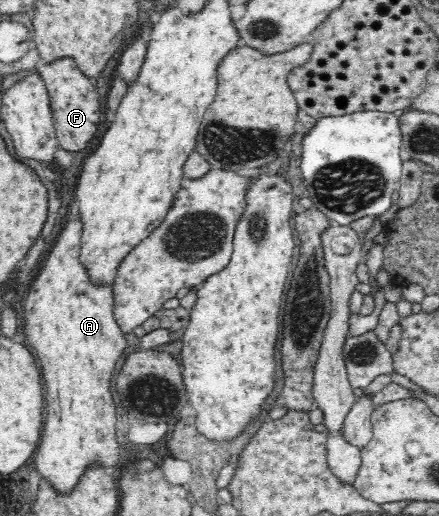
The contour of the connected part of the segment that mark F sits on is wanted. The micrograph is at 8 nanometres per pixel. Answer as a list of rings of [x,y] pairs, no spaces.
[[[61,59],[52,65],[38,62],[35,70],[49,94],[59,148],[66,152],[80,152],[88,148],[100,130],[100,118],[102,118],[100,96],[94,81],[82,74],[72,59]]]

